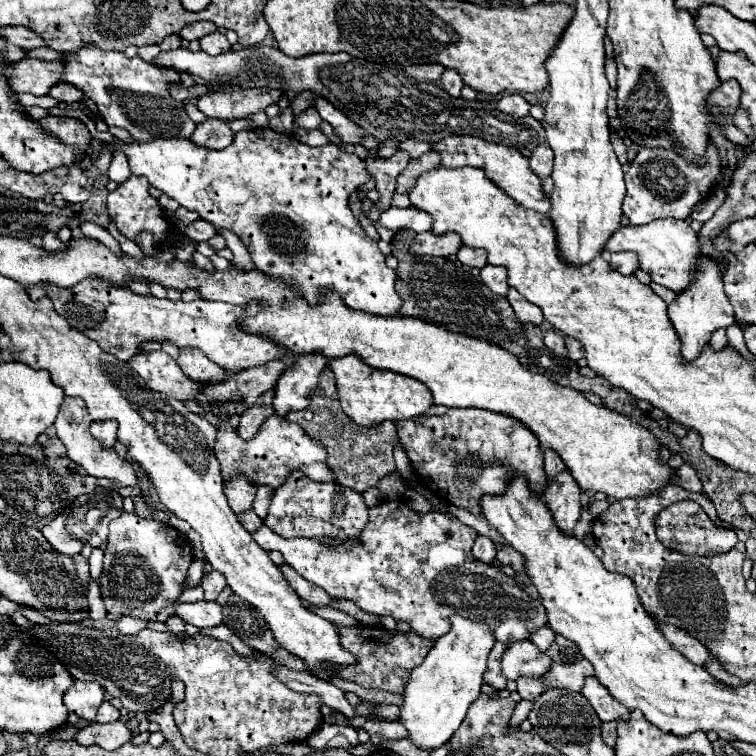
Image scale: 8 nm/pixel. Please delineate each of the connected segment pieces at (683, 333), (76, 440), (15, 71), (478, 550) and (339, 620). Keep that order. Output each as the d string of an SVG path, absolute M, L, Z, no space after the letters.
M704 258L700 262L700 270L696 272L696 282L692 282L692 286L688 290L684 290L682 294L676 296L676 300L668 306L668 318L682 342L682 358L684 364L692 362L696 354L702 352L704 344L710 342L710 336L714 330L718 328L728 328L732 326L734 320L734 312L732 306L724 294L724 286L722 286L722 274L718 270L716 260L712 258Z
M66 398L62 402L62 410L58 412L58 418L56 418L54 426L56 426L58 438L66 446L68 458L72 458L72 462L80 464L94 478L110 478L114 482L120 482L124 488L138 488L138 476L136 476L132 464L126 458L120 458L114 448L104 448L100 444L100 440L92 438L92 434L88 430L90 422L92 422L92 418L88 416L88 410L84 408L84 402L80 398L78 400L76 398Z
M26 58L22 62L12 64L10 86L14 92L30 92L34 96L46 96L52 86L60 82L64 72L62 62L44 62Z
M478 536L476 542L474 542L474 548L472 548L472 554L476 560L482 560L482 562L492 562L494 556L496 556L496 546L490 538L486 536Z
M310 607L309 610L326 620L342 626L352 626L352 624L358 624L358 620L356 620L356 618L352 618L352 616L331 607Z

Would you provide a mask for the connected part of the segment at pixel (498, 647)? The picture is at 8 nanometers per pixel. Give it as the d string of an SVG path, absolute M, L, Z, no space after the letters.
M502 642L494 644L494 648L492 648L490 656L488 656L488 670L484 672L484 682L490 684L496 690L504 690L506 684L508 684L506 676L502 674L502 666L500 666L500 660L502 660L502 654L506 652L506 648L508 646L502 644Z

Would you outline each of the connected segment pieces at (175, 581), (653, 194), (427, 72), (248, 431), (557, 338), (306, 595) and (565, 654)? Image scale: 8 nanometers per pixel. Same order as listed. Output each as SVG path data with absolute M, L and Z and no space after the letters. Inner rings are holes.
M122 512L110 522L104 570L98 580L106 618L112 622L118 622L122 616L146 622L156 620L160 608L170 606L180 598L192 560L192 546L182 532L168 524L138 518L134 512Z
M714 144L708 146L708 164L696 166L678 156L672 150L664 148L640 148L636 158L630 162L626 172L626 198L624 198L624 216L630 224L650 224L658 218L678 218L686 220L692 208L702 202L712 190L716 178L720 176L720 156Z
M414 64L414 66L408 66L406 72L420 82L436 82L436 80L440 80L444 66L440 66L440 64Z
M273 389L264 392L264 394L262 394L250 408L246 408L246 412L242 414L240 426L238 426L238 434L240 434L244 440L250 440L250 438L258 432L260 424L262 424L268 416L274 414L274 410L272 410L272 398L274 398L274 394L275 391Z
M548 330L548 332L544 334L544 344L546 344L546 348L550 348L554 354L558 354L558 356L562 356L562 358L568 358L568 350L566 350L566 346L564 346L564 336L562 336L560 332Z
M284 564L280 570L282 570L282 574L286 576L288 584L290 584L290 586L298 592L298 596L300 596L302 600L306 600L308 604L312 604L312 606L330 606L330 604L332 604L334 598L330 598L330 596L328 596L322 588L318 588L316 584L310 584L310 582L304 580L300 574L296 574L292 566Z
M556 634L556 640L552 642L552 646L546 650L546 654L556 662L556 664L574 664L578 660L582 660L584 656L580 654L580 650L576 648L576 644L572 644L568 638Z

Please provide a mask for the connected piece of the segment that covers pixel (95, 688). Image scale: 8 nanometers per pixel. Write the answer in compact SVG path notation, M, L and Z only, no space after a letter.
M74 682L74 686L64 694L64 704L70 712L80 718L94 722L100 704L104 702L104 690L96 682Z

